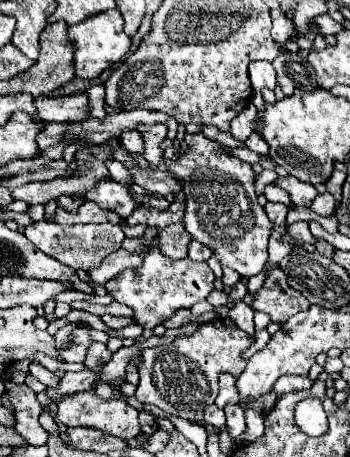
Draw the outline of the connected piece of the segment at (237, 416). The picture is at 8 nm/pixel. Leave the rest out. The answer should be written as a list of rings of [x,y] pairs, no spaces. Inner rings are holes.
[[[239,404],[235,406],[225,406],[225,416],[227,416],[227,432],[237,438],[245,432],[247,424],[245,424],[245,416],[243,416],[243,408]]]

